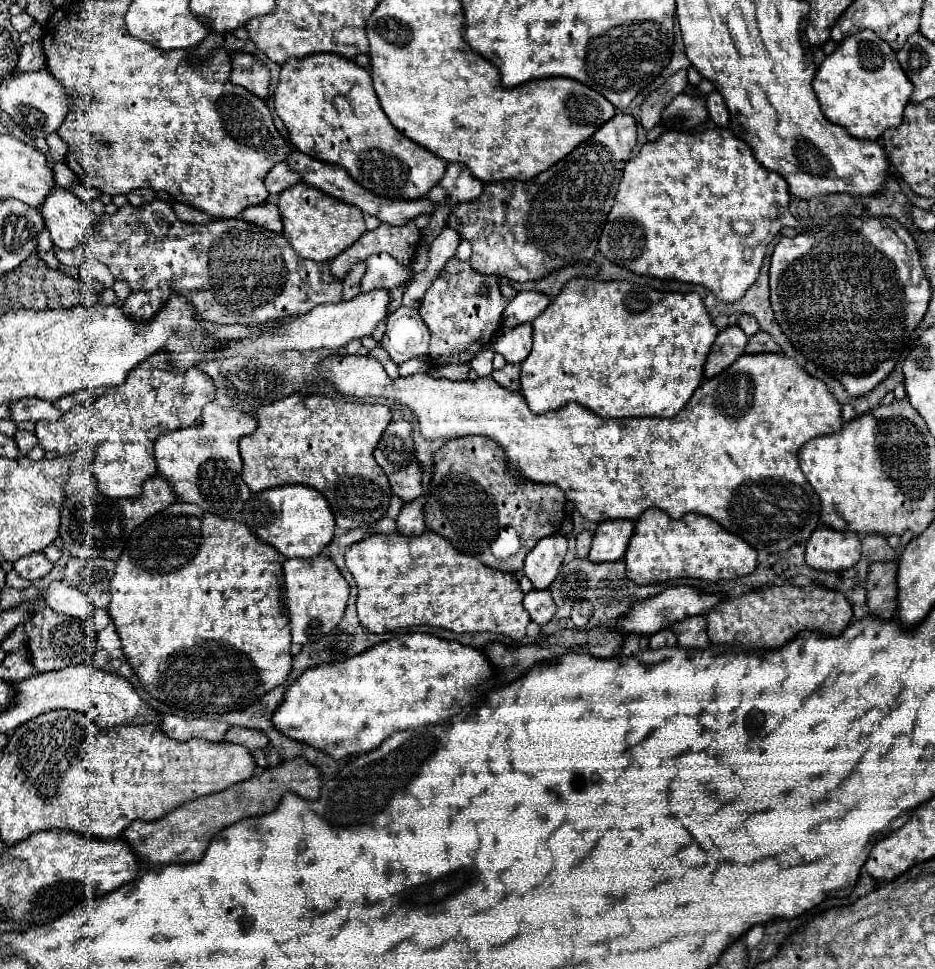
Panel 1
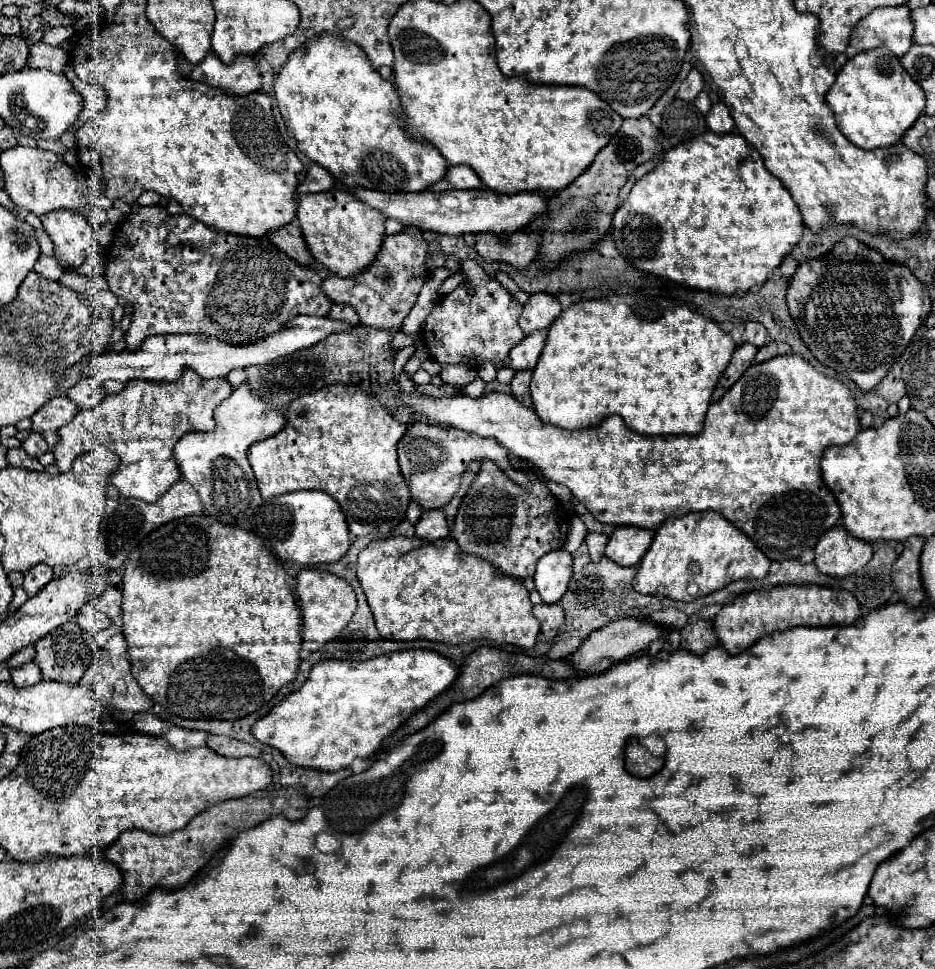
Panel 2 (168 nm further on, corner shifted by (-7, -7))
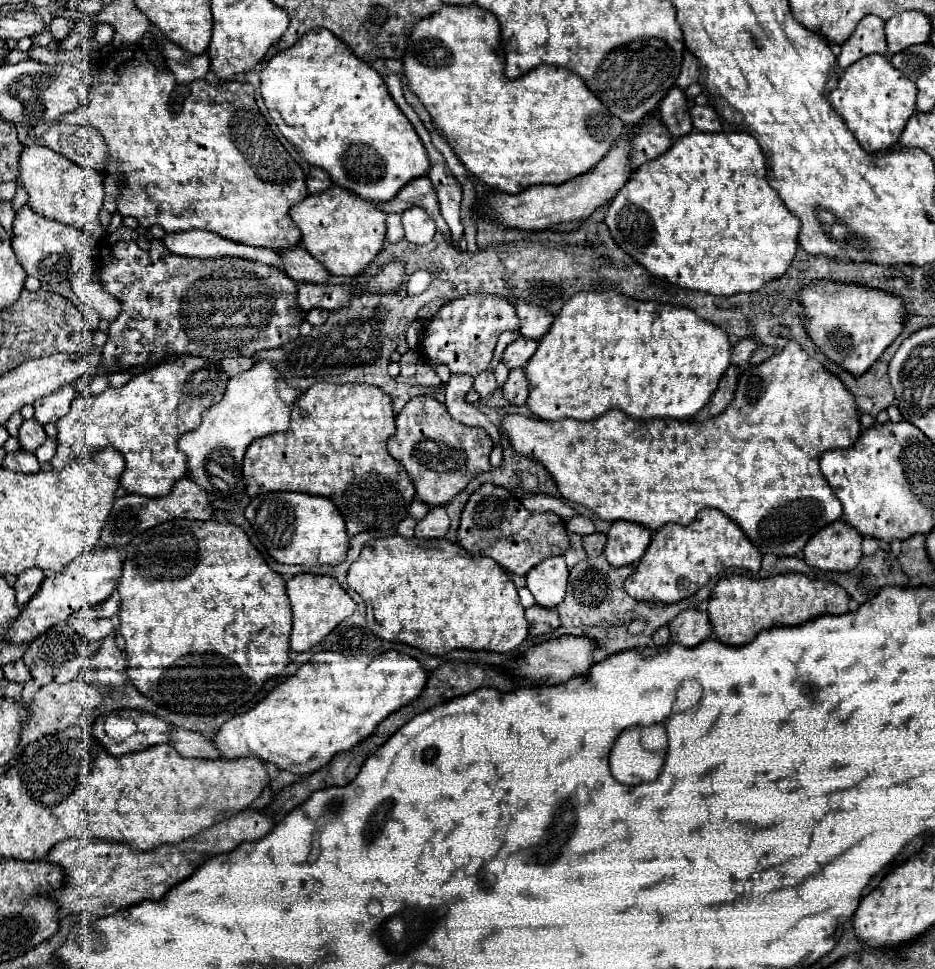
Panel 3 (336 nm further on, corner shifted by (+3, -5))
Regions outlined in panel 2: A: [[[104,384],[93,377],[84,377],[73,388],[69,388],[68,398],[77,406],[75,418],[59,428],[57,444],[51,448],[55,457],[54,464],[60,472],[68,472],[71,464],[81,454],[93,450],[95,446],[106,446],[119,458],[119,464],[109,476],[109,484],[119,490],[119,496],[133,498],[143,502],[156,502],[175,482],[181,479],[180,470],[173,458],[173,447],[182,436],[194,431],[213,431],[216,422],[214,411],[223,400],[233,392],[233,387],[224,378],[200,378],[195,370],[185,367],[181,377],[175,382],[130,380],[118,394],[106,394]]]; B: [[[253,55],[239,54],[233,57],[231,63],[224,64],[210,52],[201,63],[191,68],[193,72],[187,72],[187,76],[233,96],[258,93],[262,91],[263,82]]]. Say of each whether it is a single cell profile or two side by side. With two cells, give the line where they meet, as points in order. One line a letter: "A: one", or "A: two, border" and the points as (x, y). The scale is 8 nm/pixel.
A: two, border (106, 394), (96, 405), (78, 409)
B: one

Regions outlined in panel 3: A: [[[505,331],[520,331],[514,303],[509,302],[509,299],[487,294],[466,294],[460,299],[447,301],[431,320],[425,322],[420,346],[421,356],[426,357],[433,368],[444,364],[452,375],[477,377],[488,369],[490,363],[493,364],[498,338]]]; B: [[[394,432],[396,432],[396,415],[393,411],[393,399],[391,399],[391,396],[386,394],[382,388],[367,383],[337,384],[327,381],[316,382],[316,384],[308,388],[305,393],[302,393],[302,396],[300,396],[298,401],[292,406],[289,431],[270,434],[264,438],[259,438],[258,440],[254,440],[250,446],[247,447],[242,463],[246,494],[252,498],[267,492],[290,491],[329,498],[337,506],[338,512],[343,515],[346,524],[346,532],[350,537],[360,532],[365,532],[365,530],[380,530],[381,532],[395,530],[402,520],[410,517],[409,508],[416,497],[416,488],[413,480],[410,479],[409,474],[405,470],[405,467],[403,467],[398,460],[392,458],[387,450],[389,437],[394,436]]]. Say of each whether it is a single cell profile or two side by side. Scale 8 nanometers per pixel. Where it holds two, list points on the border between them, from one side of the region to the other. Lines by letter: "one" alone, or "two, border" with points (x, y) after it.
A: one
B: one

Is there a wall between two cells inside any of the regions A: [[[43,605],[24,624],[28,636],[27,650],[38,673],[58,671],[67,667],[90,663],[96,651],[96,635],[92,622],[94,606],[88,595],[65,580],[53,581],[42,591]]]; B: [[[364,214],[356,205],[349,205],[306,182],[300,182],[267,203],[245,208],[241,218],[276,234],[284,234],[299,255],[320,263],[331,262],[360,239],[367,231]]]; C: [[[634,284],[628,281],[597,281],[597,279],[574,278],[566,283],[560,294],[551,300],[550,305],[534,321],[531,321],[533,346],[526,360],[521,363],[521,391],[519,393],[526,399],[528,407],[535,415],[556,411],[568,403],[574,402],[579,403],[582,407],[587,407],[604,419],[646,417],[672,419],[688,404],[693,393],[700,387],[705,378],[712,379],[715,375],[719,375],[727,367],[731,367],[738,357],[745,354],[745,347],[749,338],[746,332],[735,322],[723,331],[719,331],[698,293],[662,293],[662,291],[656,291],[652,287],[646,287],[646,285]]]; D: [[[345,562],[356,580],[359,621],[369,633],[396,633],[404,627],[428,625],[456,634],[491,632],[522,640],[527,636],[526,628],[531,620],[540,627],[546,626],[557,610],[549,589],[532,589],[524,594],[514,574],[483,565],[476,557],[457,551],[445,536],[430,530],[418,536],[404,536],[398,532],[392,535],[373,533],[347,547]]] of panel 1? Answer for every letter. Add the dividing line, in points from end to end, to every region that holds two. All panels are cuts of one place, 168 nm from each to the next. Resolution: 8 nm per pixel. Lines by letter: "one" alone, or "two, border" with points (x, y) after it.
A: two, border (43, 605), (73, 617), (91, 618)
B: two, border (273, 199), (281, 214), (283, 233)
C: two, border (719, 331), (704, 361), (704, 378)
D: two, border (525, 594), (522, 605), (530, 620)

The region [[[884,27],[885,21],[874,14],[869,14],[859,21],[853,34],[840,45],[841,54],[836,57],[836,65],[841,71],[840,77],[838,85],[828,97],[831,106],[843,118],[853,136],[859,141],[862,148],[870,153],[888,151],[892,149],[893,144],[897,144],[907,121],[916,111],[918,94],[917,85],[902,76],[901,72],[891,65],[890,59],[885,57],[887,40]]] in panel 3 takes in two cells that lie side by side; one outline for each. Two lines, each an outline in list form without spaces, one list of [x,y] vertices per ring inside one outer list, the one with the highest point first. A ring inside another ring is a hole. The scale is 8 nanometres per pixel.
[[[874,14],[860,20],[853,34],[840,45],[841,54],[836,57],[838,69],[845,71],[851,64],[869,54],[885,55],[887,40],[884,27],[885,21]]]
[[[869,54],[840,72],[838,85],[828,100],[866,152],[880,153],[897,144],[916,111],[918,88],[881,54]]]

